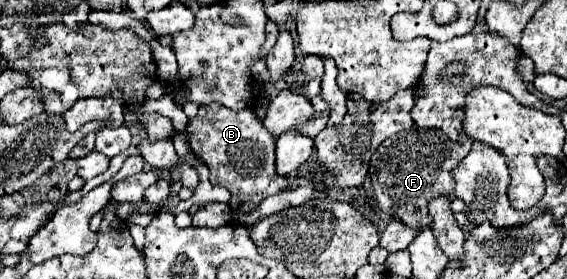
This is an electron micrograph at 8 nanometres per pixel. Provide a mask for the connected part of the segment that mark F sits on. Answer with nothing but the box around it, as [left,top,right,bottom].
[369,128,473,228]

